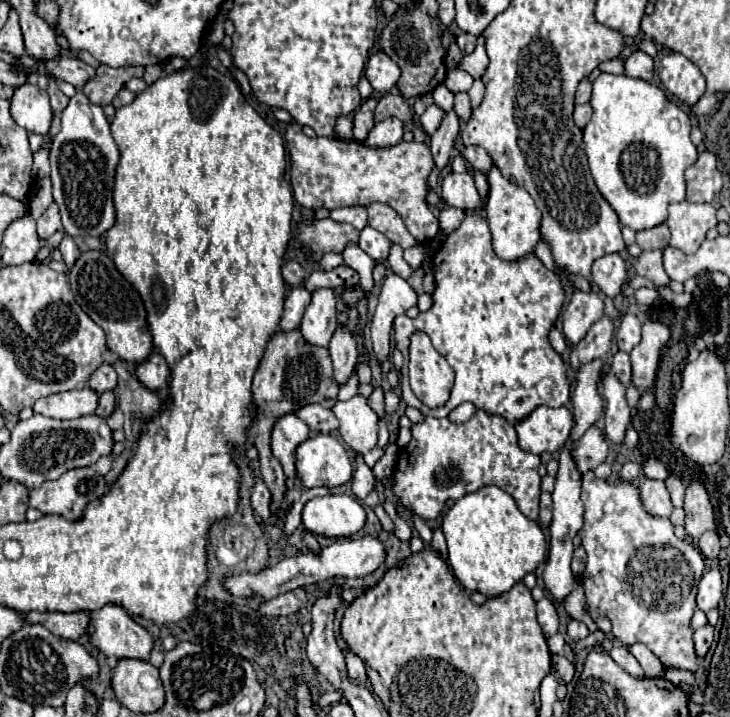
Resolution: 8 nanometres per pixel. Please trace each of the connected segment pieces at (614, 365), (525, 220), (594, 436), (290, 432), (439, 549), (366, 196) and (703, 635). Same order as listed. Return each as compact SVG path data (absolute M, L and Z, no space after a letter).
M618 351L618 353L612 357L610 369L612 369L612 373L618 377L618 381L620 381L622 385L626 385L626 387L630 385L632 371L630 371L630 357L628 357L628 353Z
M498 169L488 173L490 193L486 199L486 219L492 231L492 245L500 259L514 261L516 257L524 257L524 253L532 253L534 245L540 241L540 209L534 199L522 189L518 183L506 179Z
M592 425L592 427L580 437L580 441L578 441L578 445L576 445L574 453L572 453L576 465L578 465L578 469L580 469L582 473L592 471L592 469L596 469L600 463L604 463L606 455L608 455L608 443L606 443L604 433L602 433L596 425Z
M294 413L284 415L272 429L272 453L284 469L288 491L294 487L294 477L296 477L294 451L302 441L308 439L308 433L310 433L308 425Z
M434 529L434 539L432 539L432 549L436 553L440 553L444 559L446 559L446 539L444 539L444 533L440 529Z
M298 123L286 127L286 147L290 153L290 183L294 199L308 209L336 209L350 205L386 203L404 221L418 243L430 243L440 225L426 201L427 182L433 169L432 153L426 143L398 143L386 149L372 149L358 141L330 137L306 137Z
M706 625L702 629L696 629L694 631L694 649L696 649L696 655L704 657L708 653L710 645L712 645L712 627Z

